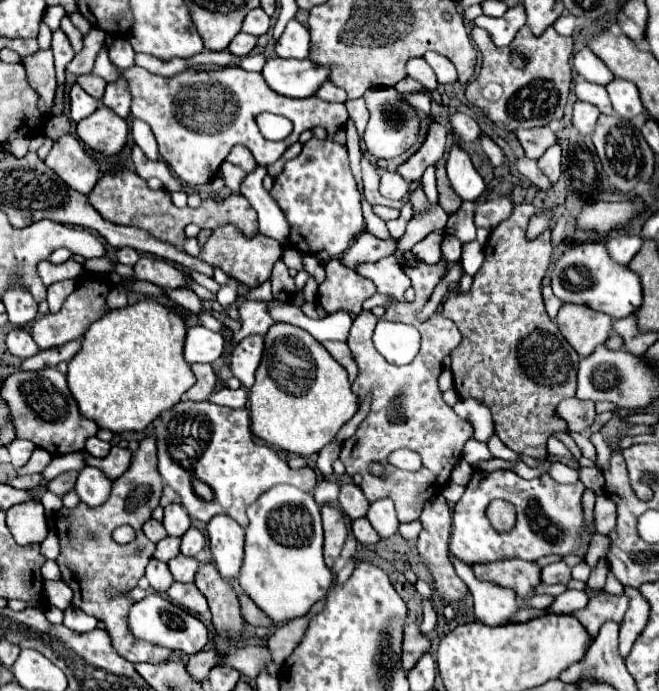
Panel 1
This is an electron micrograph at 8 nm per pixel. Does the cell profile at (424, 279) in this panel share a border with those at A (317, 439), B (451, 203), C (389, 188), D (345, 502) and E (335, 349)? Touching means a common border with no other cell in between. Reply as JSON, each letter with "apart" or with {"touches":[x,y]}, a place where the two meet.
{"A":{"touches":[355,393]},"B":"apart","C":"apart","D":{"touches":[364,494]},"E":{"touches":[354,360]}}

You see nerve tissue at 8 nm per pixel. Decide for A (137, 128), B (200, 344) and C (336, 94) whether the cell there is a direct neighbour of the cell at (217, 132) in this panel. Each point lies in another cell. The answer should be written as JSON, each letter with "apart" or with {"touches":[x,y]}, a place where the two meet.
{"A":{"touches":[152,133]},"B":"apart","C":{"touches":[328,101]}}

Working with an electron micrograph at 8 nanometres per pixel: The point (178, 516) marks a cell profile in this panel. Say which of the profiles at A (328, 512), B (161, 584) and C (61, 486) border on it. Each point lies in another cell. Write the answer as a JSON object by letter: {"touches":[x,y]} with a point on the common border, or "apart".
{"A":"apart","B":"apart","C":"apart"}

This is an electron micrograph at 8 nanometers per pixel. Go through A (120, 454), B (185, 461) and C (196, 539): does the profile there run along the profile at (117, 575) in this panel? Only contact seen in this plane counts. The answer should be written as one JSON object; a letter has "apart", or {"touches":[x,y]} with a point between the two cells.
{"A":{"touches":[126,470]},"B":{"touches":[156,462]},"C":"apart"}

